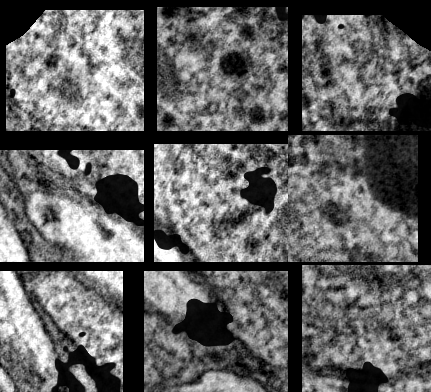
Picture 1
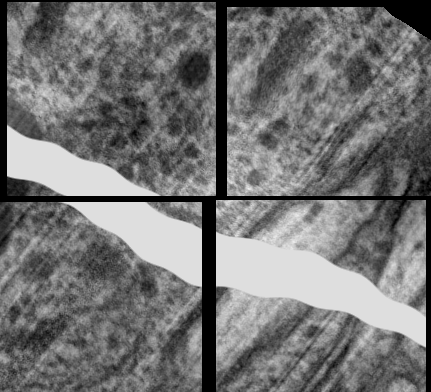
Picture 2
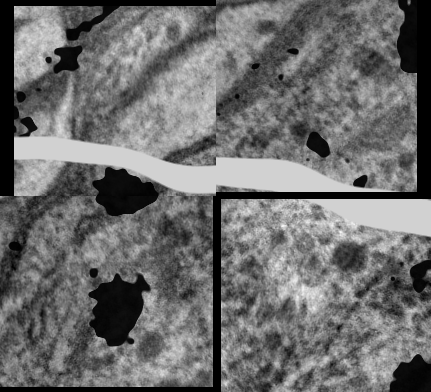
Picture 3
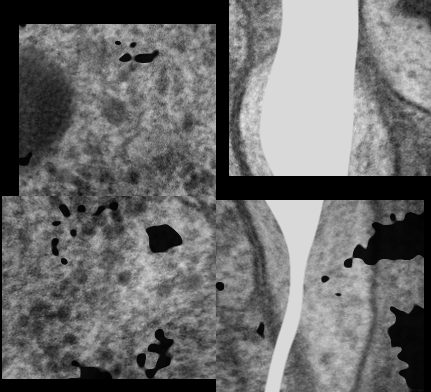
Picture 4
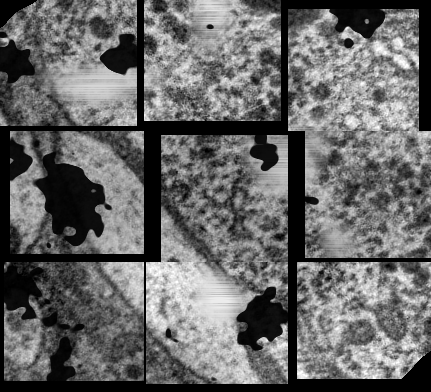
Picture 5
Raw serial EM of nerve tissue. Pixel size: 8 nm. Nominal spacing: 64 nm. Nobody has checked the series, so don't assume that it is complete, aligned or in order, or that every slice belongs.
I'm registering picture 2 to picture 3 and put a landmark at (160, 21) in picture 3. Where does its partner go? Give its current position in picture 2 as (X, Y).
(318, 345)

